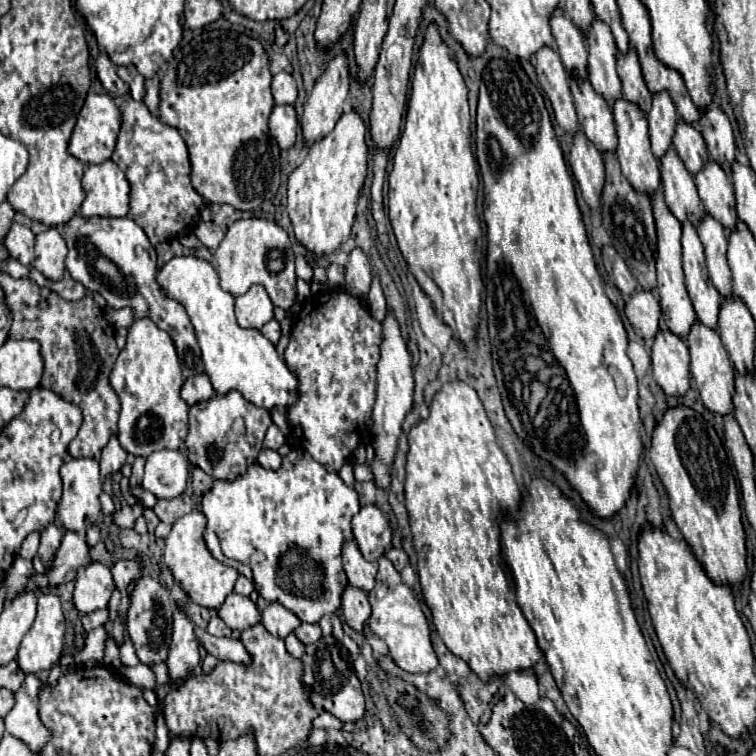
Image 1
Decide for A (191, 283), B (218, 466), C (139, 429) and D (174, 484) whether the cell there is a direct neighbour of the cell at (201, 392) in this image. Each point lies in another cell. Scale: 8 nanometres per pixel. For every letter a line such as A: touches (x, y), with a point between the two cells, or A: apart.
A: touches (210, 382)
B: touches (202, 402)
C: touches (181, 396)
D: apart

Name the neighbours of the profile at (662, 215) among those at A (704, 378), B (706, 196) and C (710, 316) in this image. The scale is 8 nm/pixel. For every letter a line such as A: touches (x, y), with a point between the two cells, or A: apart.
A: touches (690, 329)
B: apart
C: touches (683, 275)

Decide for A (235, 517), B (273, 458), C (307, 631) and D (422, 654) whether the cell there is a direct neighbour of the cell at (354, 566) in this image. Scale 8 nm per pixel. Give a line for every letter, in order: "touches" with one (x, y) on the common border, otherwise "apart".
A: touches (342, 562)
B: apart
C: apart
D: touches (375, 578)

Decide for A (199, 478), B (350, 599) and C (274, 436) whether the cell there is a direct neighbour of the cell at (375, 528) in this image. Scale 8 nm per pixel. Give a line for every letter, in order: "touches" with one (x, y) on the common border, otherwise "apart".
A: apart
B: apart
C: apart

